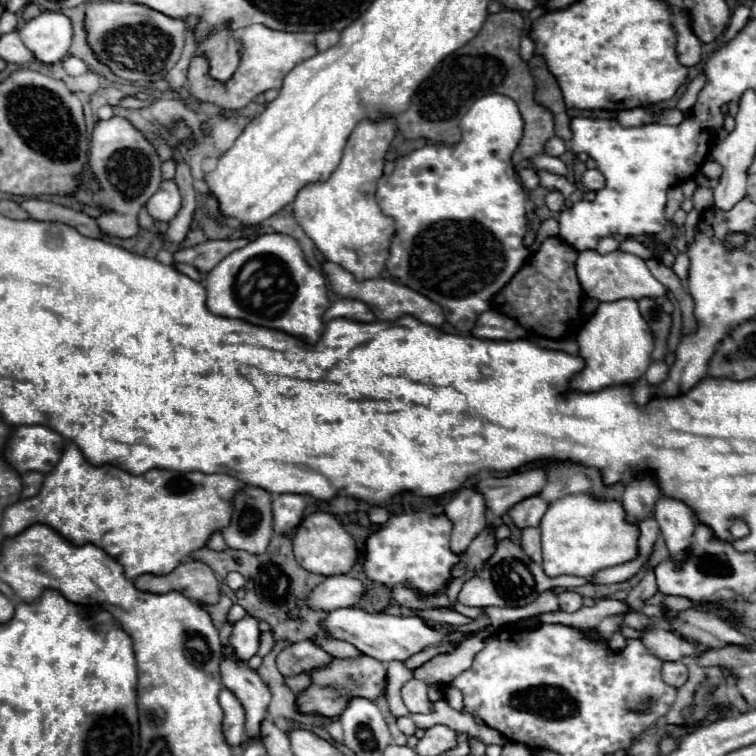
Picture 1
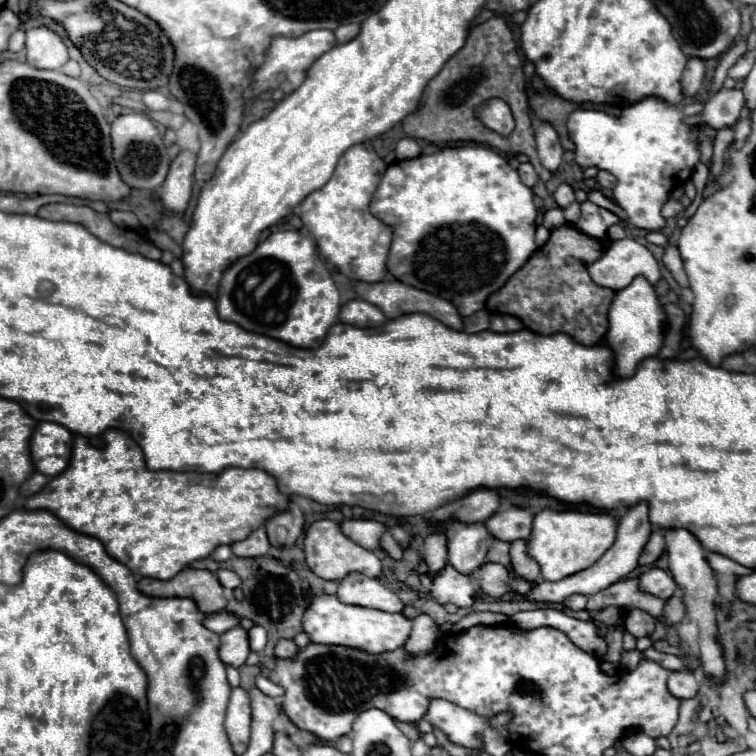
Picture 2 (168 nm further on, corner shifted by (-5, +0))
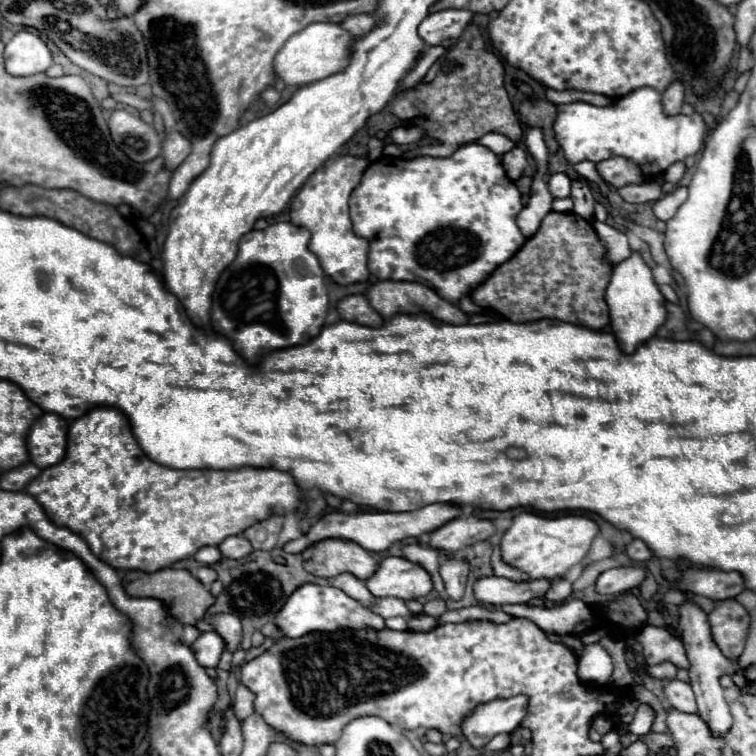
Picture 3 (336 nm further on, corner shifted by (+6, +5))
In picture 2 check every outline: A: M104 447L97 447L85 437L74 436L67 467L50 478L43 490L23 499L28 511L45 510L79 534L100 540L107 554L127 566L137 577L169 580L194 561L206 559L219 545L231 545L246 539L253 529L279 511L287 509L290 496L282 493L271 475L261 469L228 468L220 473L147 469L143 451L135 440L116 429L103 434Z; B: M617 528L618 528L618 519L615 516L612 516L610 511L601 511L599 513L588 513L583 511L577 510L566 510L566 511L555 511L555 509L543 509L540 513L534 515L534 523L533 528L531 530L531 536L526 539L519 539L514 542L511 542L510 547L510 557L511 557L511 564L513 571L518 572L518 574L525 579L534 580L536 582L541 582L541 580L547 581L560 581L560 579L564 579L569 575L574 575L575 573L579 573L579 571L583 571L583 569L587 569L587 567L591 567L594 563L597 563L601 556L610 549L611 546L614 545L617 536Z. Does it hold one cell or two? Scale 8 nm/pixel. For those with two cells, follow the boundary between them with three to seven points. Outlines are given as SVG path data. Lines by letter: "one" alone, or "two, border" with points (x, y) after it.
A: one
B: two, border (528, 540), (526, 551), (539, 566), (543, 578)

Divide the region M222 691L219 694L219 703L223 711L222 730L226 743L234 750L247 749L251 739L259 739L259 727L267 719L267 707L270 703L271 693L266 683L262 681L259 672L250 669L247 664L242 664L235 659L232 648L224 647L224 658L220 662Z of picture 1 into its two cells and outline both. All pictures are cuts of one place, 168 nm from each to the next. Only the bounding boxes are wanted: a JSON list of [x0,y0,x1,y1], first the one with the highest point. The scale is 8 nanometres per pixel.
[[220,647,271,751],[219,688,245,750]]

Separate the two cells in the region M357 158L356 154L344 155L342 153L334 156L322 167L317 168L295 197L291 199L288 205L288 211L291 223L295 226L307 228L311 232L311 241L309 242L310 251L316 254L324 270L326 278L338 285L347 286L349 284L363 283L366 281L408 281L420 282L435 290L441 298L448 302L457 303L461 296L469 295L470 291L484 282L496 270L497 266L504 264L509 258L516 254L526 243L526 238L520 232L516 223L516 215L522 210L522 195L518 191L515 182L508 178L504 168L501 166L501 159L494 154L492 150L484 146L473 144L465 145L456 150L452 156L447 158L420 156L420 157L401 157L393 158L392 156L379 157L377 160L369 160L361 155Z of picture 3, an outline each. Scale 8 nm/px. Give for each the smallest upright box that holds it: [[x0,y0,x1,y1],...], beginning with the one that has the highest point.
[[348,144,527,303],[287,153,372,286]]

